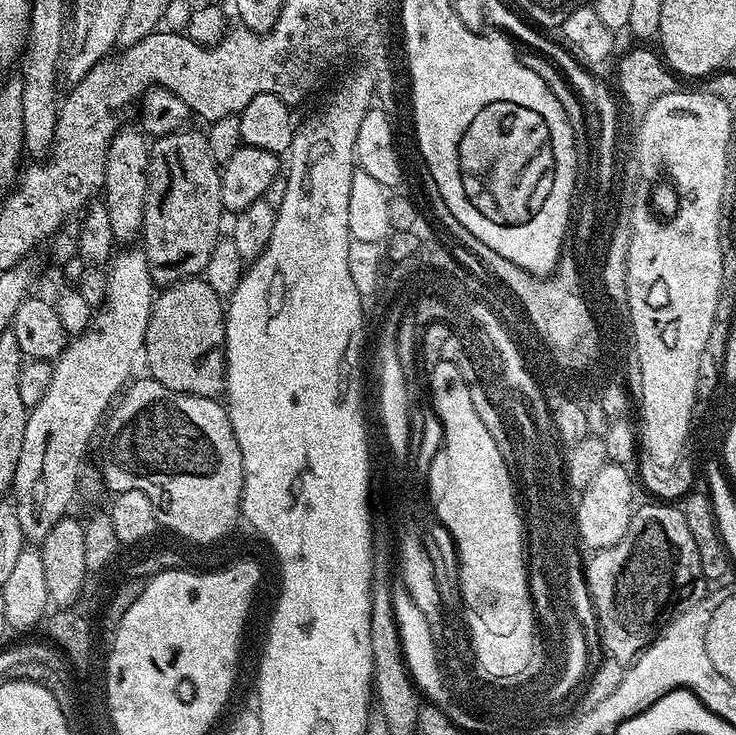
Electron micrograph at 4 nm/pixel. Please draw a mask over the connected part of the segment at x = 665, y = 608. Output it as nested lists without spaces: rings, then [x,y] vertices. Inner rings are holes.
[[[651,502],[645,508],[637,507],[632,514],[632,521],[626,530],[626,534],[622,534],[622,538],[618,538],[618,542],[614,542],[612,548],[601,548],[593,551],[592,556],[587,557],[586,567],[584,568],[584,578],[587,581],[588,593],[595,598],[596,616],[598,626],[600,627],[600,646],[606,653],[607,659],[617,660],[622,665],[629,665],[653,640],[656,639],[658,633],[683,609],[685,606],[691,605],[697,599],[696,583],[704,580],[702,574],[702,562],[698,562],[698,546],[694,543],[694,534],[690,534],[690,526],[686,526],[686,518],[684,517],[683,507],[677,506],[672,502]]]

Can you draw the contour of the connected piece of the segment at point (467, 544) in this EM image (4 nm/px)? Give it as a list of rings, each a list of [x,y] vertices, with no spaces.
[[[443,358],[431,365],[427,369],[426,374],[426,392],[430,397],[433,412],[440,420],[443,436],[440,442],[440,449],[432,459],[432,464],[426,468],[428,477],[428,489],[432,497],[433,510],[436,511],[437,518],[444,524],[446,530],[452,535],[453,542],[456,545],[456,554],[459,560],[459,599],[464,599],[464,615],[463,619],[472,624],[474,633],[474,642],[476,644],[476,652],[480,652],[480,664],[484,668],[488,668],[490,674],[495,676],[508,676],[512,672],[516,672],[516,668],[524,668],[524,664],[520,664],[521,658],[527,658],[528,652],[532,652],[532,637],[538,633],[538,621],[536,619],[536,609],[532,606],[532,589],[529,588],[528,579],[524,577],[524,568],[520,568],[520,524],[516,524],[516,508],[512,508],[512,491],[508,485],[508,476],[504,476],[504,464],[500,464],[502,453],[498,450],[498,439],[494,435],[493,429],[489,422],[482,422],[476,409],[469,386],[466,379],[463,378],[461,365],[452,359]]]

